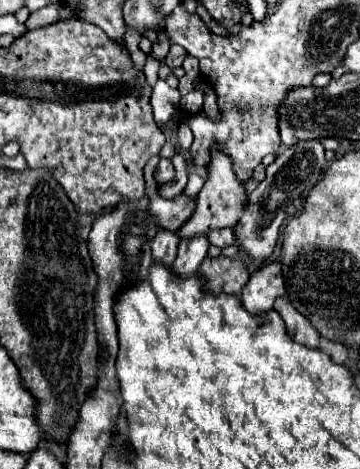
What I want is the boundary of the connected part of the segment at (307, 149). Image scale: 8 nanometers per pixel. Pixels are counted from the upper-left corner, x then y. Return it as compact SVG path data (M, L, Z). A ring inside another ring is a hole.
M316 140L300 142L296 146L286 148L276 156L276 160L270 166L266 166L266 178L258 184L258 188L252 194L248 194L246 208L234 226L238 246L246 250L246 254L252 260L264 264L272 256L280 226L286 218L286 208L320 180L324 166L326 166L324 148Z

